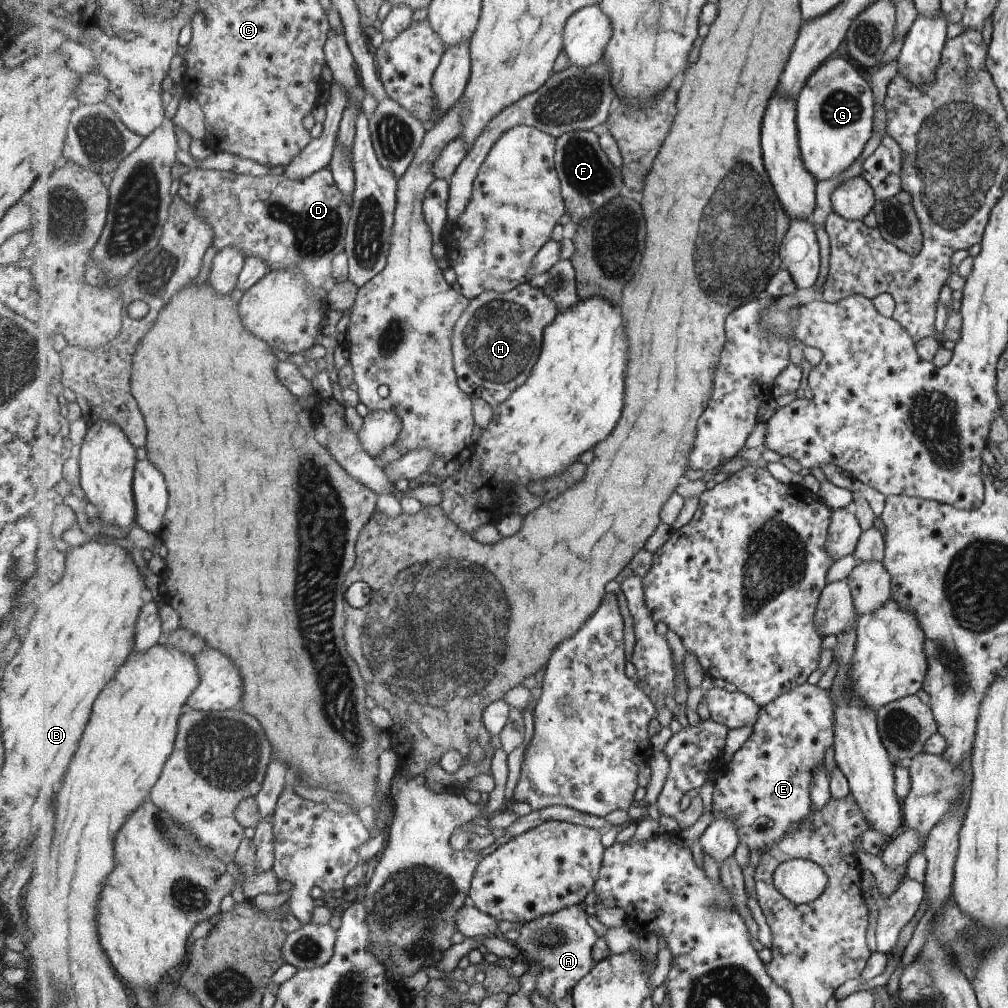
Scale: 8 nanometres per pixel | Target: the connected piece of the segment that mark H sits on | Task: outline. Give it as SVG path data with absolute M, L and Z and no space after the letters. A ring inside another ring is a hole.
M520 284L506 293L483 292L469 304L462 319L455 326L454 362L459 386L469 396L485 399L492 407L503 404L511 398L522 384L530 378L531 371L538 363L544 342L545 328L555 322L558 306L541 285Z

